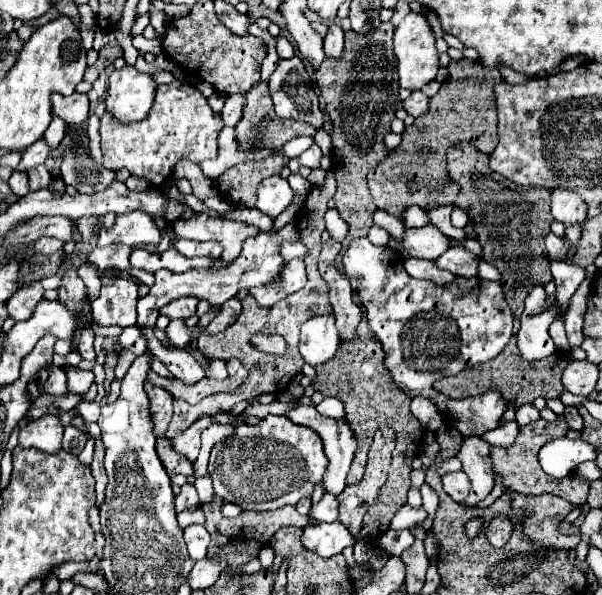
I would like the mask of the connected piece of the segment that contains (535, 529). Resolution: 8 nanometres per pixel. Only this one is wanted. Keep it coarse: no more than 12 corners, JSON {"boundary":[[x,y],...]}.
{"boundary":[[511,494],[525,508],[523,534],[551,550],[571,550],[559,522],[575,508],[553,494]]}

